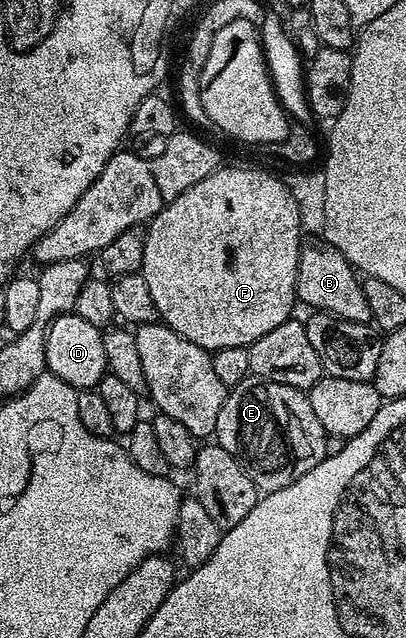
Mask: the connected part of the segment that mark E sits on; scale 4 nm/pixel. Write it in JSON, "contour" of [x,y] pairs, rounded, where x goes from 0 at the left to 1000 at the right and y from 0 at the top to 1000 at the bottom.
{"contour":[[[618,591],[559,611],[527,682],[534,694],[591,723],[601,741],[621,748],[645,773],[719,760],[803,718],[805,679],[778,647],[768,647],[761,618],[658,594]]]}

